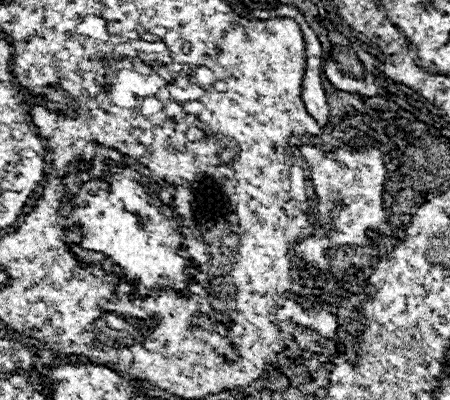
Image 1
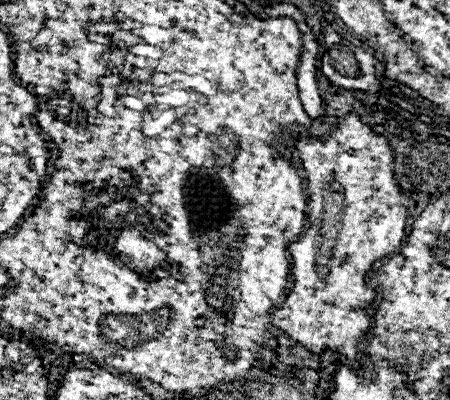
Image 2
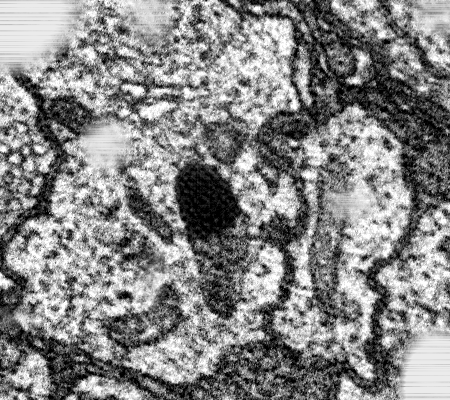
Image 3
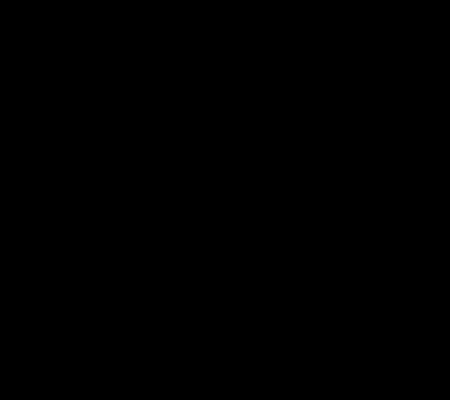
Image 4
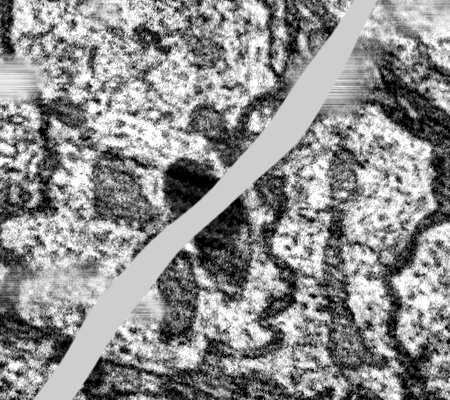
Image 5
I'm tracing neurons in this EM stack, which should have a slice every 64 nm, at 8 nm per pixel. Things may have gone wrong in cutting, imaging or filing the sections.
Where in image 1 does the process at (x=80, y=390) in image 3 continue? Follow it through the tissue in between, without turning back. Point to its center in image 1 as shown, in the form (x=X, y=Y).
(x=95, y=393)

